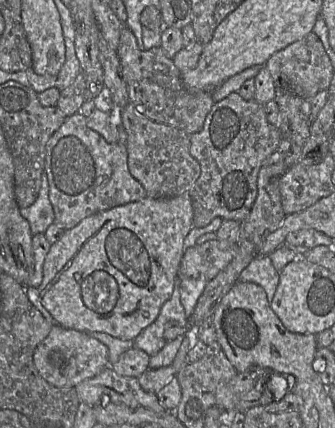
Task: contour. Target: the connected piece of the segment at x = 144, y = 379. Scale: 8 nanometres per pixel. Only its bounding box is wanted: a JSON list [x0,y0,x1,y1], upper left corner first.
[138,328,198,394]

